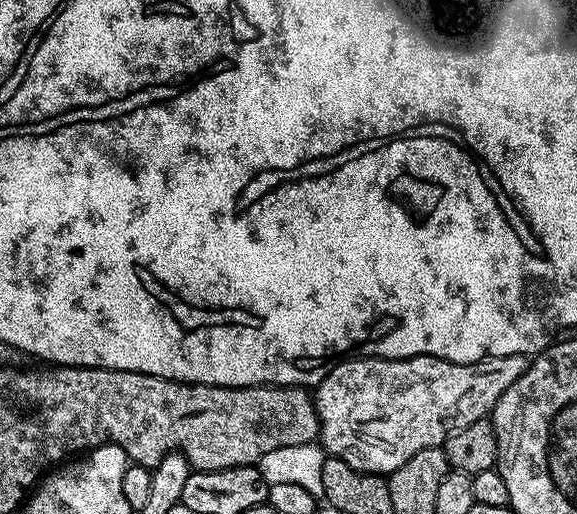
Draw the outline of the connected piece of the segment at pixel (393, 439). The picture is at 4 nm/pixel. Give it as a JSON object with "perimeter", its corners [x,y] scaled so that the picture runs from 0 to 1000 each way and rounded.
{"perimeter":[[[905,687],[898,691],[877,691],[875,695],[844,695],[841,702],[823,702],[820,710],[795,710],[785,702],[768,702],[757,695],[690,695],[674,698],[671,695],[627,695],[617,691],[608,698],[591,700],[588,706],[577,708],[563,724],[562,735],[558,735],[553,749],[546,751],[544,757],[548,807],[555,817],[555,835],[551,840],[553,864],[558,868],[563,883],[593,893],[601,905],[622,912],[627,920],[676,924],[685,912],[697,909],[697,901],[704,901],[718,885],[724,885],[724,877],[768,868],[769,860],[801,831],[844,813],[849,798],[860,790],[860,778],[877,761],[877,753],[889,749],[908,728],[910,720],[915,718],[917,708],[917,696]]]}

